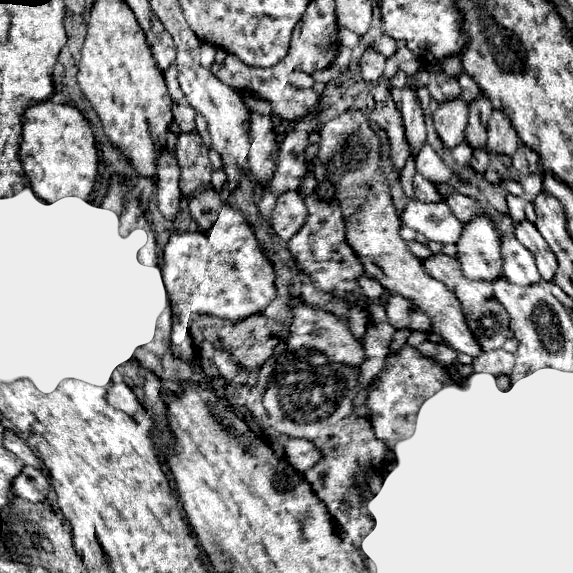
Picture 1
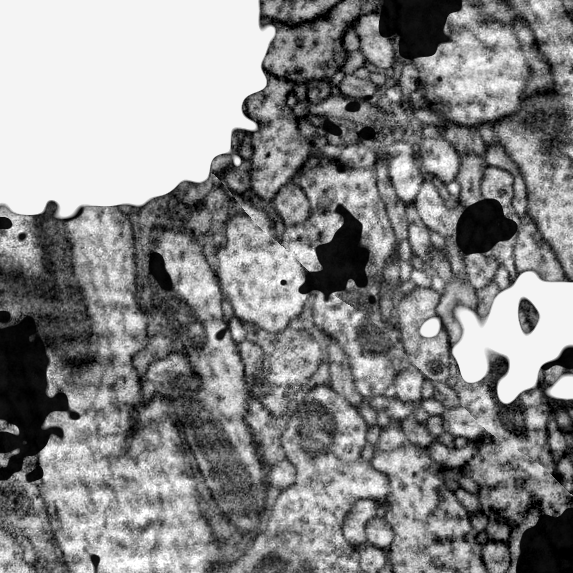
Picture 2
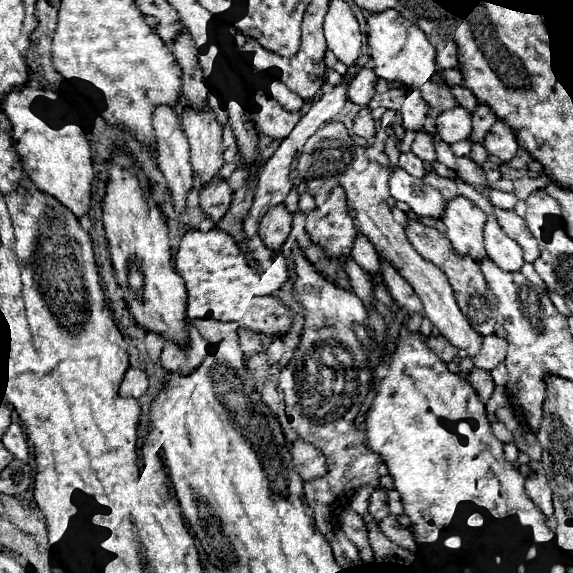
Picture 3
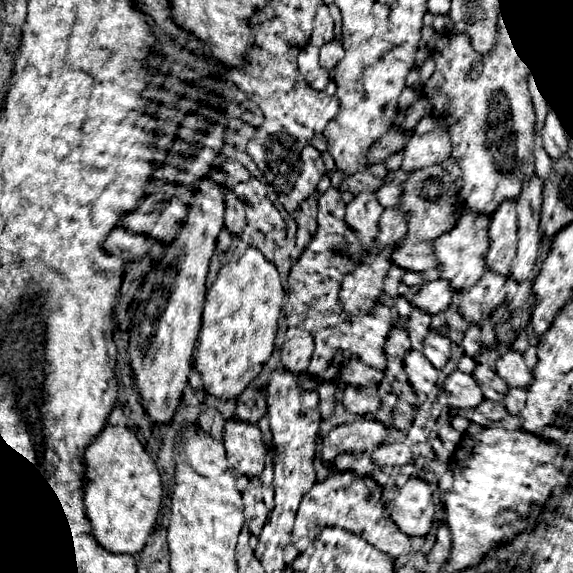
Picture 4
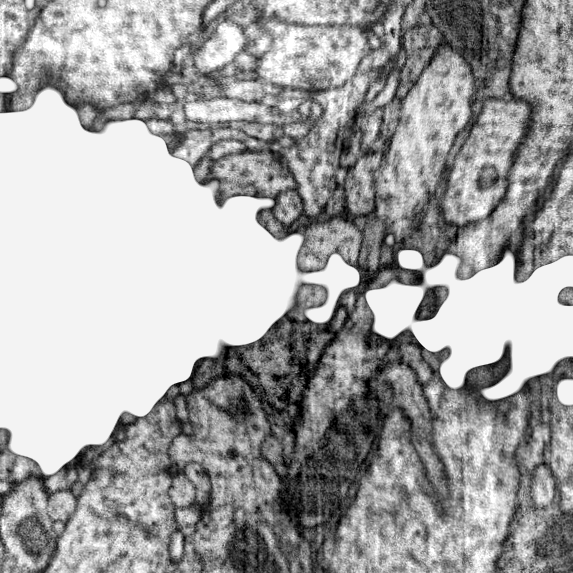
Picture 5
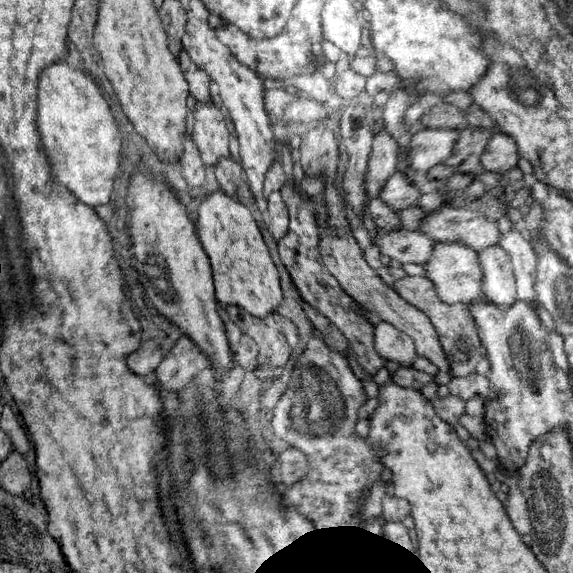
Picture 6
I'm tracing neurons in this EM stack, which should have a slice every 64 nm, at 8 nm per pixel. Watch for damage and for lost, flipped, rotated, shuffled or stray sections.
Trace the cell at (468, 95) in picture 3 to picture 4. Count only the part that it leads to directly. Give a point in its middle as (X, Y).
(514, 403)

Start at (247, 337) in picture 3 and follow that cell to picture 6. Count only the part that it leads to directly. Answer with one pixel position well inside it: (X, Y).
(248, 353)

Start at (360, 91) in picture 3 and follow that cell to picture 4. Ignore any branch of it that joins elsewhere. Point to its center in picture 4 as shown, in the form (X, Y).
(388, 453)

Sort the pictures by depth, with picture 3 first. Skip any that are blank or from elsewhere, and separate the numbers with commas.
3, 1, 6, 4, 2, 5

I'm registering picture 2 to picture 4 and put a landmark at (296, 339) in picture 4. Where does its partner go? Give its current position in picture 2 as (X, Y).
(291, 214)

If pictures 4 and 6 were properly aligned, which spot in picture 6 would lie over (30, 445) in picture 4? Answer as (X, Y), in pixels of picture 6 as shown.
(11, 208)

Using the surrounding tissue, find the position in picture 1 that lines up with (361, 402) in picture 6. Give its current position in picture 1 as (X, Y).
(367, 378)

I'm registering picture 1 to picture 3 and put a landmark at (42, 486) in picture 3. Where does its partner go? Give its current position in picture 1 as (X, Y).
(60, 490)

